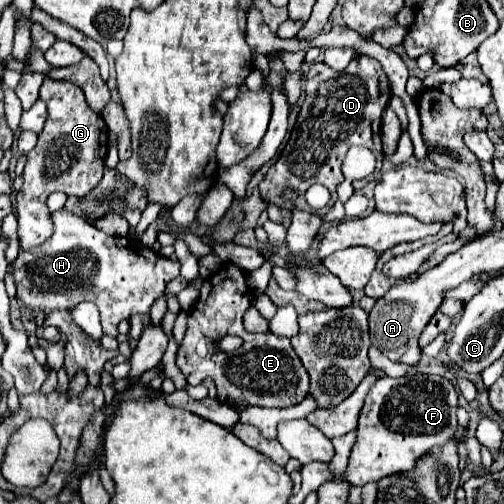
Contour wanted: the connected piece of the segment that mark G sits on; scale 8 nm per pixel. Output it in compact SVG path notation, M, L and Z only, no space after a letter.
M44 79L40 99L48 105L48 119L36 147L28 153L28 163L22 175L24 185L16 195L20 249L34 249L52 237L52 217L46 207L48 195L64 191L74 197L86 197L104 175L104 157L108 151L108 129L104 119L88 107L78 85Z

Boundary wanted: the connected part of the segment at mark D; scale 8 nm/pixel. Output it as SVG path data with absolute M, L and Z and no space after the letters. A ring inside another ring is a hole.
M358 55L350 65L338 73L326 63L316 63L306 75L306 99L300 109L296 127L284 147L280 159L268 169L266 177L260 183L260 195L278 207L302 207L316 215L326 215L326 211L336 203L336 187L344 181L341 166L344 155L352 145L366 145L376 155L376 169L382 167L382 143L380 143L380 123L382 113L390 101L390 83L380 63L368 55ZM320 183L330 191L330 201L324 209L314 211L304 199L304 193L310 185ZM286 189L296 189L298 197L286 201L282 193Z

